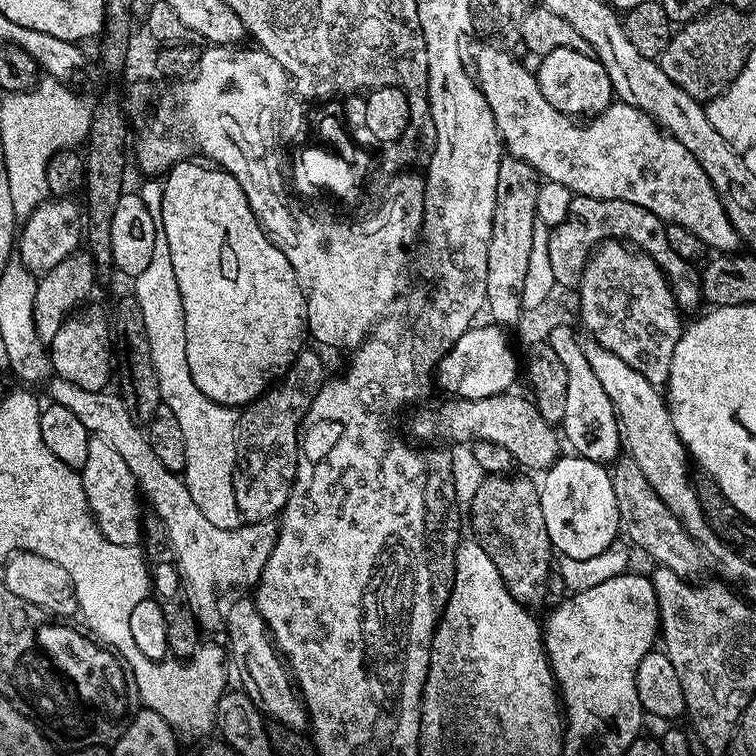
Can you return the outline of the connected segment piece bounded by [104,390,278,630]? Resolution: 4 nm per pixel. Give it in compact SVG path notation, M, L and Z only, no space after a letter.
M104 391L104 436L108 436L110 446L118 450L122 462L130 466L130 474L134 474L136 487L142 493L143 499L148 504L151 511L162 522L164 533L168 536L168 547L172 549L172 555L176 562L176 567L180 569L182 577L182 587L184 595L188 598L188 607L196 616L196 623L201 629L221 627L225 619L226 612L220 608L220 592L228 592L231 588L248 588L260 583L260 575L270 558L270 550L274 550L276 545L276 533L278 524L276 520L253 520L241 523L239 528L219 528L214 526L214 522L206 519L206 514L194 506L190 498L190 490L185 486L183 479L177 473L166 470L162 462L158 462L158 457L150 446L145 429L141 425L135 424L130 418L130 414L124 405L124 399L115 391Z

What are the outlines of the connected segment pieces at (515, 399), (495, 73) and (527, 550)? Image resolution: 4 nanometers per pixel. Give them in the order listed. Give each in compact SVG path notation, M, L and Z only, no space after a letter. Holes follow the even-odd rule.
M511 391L499 393L494 397L481 400L461 400L444 398L441 404L429 403L420 406L412 416L408 428L412 431L411 439L416 442L432 442L435 436L442 439L457 440L464 446L471 445L473 440L494 442L499 448L508 451L517 465L520 464L529 473L543 474L560 459L562 440L557 429L538 414L535 404L527 395L514 396ZM428 407L429 408L424 408ZM557 436L557 437L556 437ZM532 471L532 472L531 472Z
M484 43L488 44L482 45L473 56L471 53L470 64L474 69L476 85L482 90L494 114L494 122L507 155L525 160L536 168L544 180L562 182L562 186L566 186L575 195L634 202L634 206L650 210L650 214L667 225L686 226L686 230L698 234L698 238L702 238L702 242L717 253L732 254L739 249L736 247L741 247L738 230L730 222L706 170L702 170L694 154L690 154L682 142L668 135L655 120L634 106L613 102L599 116L587 122L577 122L573 117L554 110L554 106L542 98L540 88L531 75L516 76L516 60L510 53L495 48L492 45L495 43Z
M488 474L476 488L472 496L472 528L475 540L482 550L490 554L494 566L498 566L498 574L502 574L502 582L519 604L533 606L540 604L547 594L548 575L554 572L554 549L550 542L550 534L546 534L546 518L542 514L542 502L535 479L527 475Z

